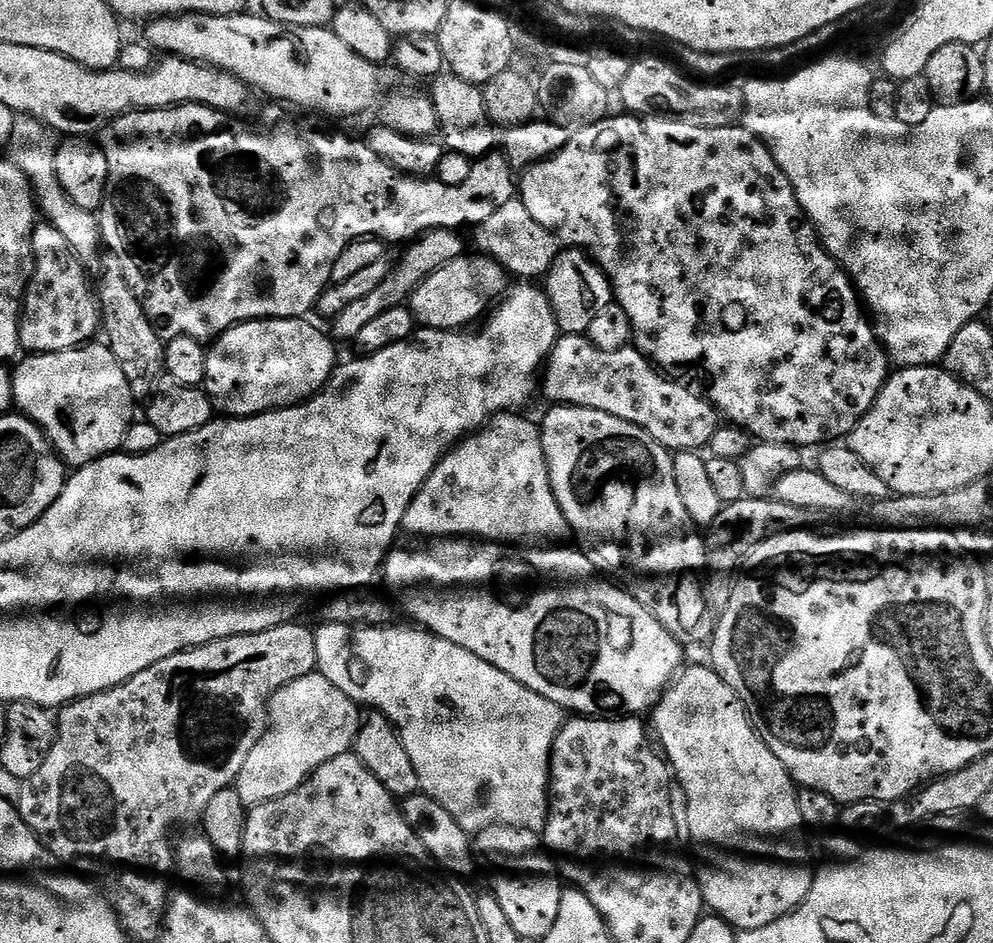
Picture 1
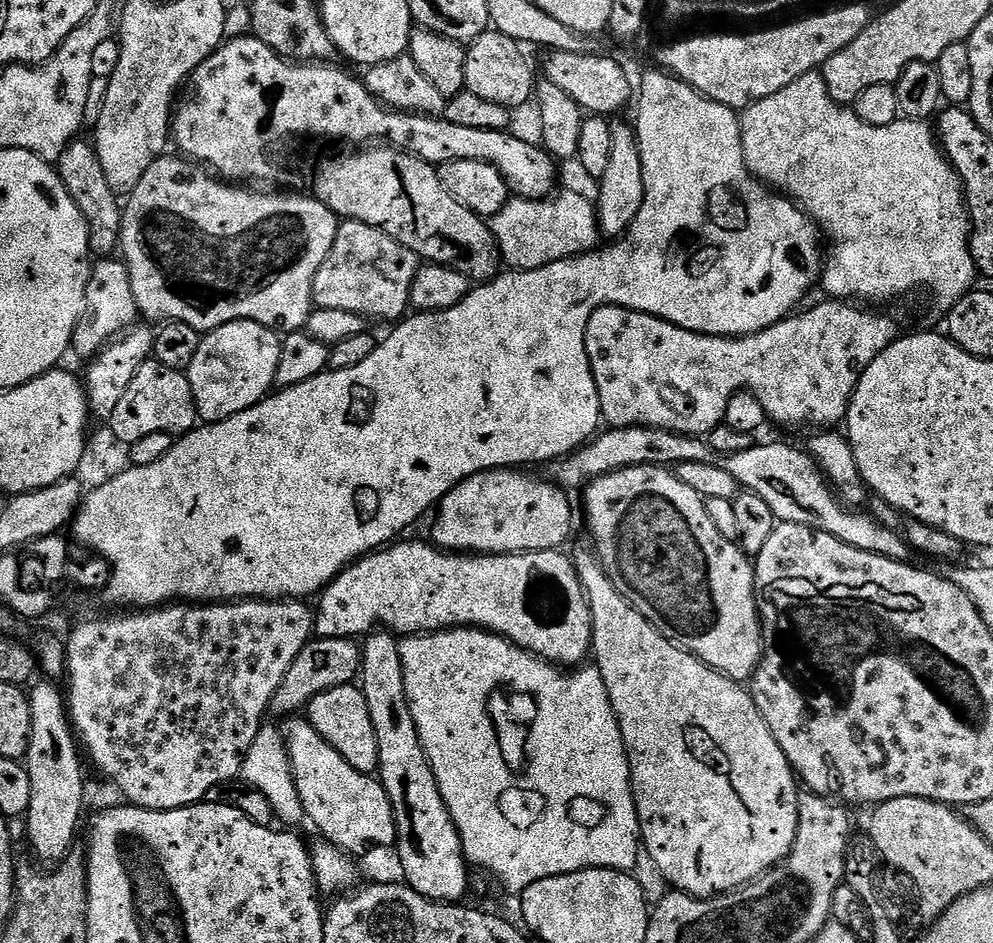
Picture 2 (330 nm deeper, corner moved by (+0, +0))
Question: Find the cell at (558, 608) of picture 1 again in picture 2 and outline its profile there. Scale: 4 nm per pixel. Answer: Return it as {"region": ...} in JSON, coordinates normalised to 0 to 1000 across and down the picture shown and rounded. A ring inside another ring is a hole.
{"region":[[[411,573],[408,577],[404,575],[388,579],[362,594],[358,598],[351,598],[345,607],[340,608],[335,615],[326,622],[326,627],[321,629],[320,637],[322,642],[316,645],[316,670],[321,677],[366,677],[378,669],[381,664],[390,668],[400,676],[422,674],[432,670],[442,670],[453,666],[481,666],[488,670],[496,670],[499,674],[506,674],[510,679],[528,687],[531,691],[537,691],[545,700],[561,706],[584,706],[589,703],[588,699],[593,699],[596,690],[596,652],[592,635],[588,629],[588,624],[584,619],[584,614],[580,608],[580,599],[575,593],[572,594],[564,583],[555,585],[518,585],[515,590],[484,590],[482,587],[460,587],[458,585],[446,584],[434,576],[426,577],[423,573]]]}

